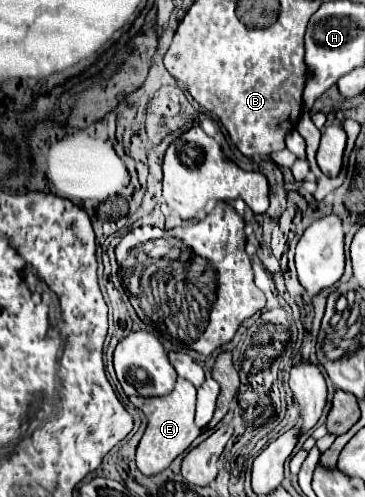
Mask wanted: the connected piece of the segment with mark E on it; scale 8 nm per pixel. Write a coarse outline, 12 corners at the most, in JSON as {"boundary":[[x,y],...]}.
{"boundary":[[178,377],[166,397],[130,397],[148,419],[136,451],[158,475],[202,433],[196,389]]}

